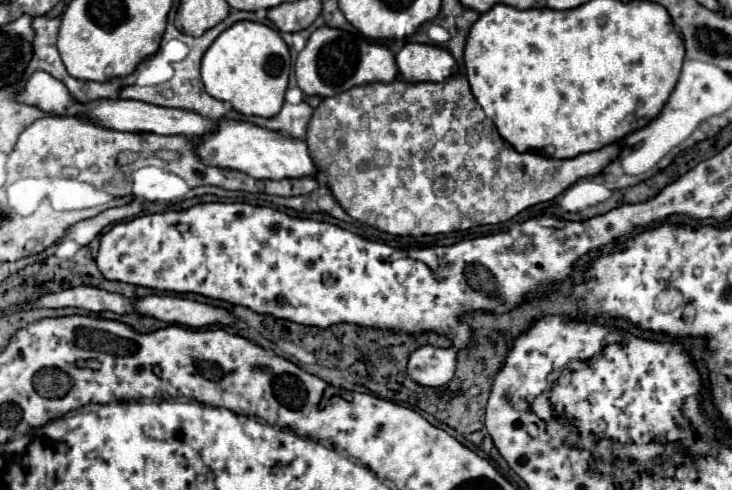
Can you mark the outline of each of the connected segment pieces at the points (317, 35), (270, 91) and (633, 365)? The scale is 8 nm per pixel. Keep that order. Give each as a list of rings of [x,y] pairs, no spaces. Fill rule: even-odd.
[[[326,25],[316,29],[310,35],[306,47],[298,53],[298,59],[296,59],[298,87],[306,95],[332,97],[356,85],[366,85],[374,81],[390,83],[396,77],[398,77],[398,67],[394,61],[394,53],[386,45],[378,41],[374,43],[362,33],[342,31],[342,29],[334,29]]]
[[[238,21],[226,31],[222,31],[204,53],[200,67],[200,75],[208,95],[220,101],[230,101],[232,107],[242,115],[258,115],[258,117],[274,117],[280,113],[284,105],[284,91],[288,87],[288,73],[290,73],[288,45],[284,43],[284,39],[276,29],[254,21]]]
[[[630,337],[626,345],[618,345],[618,343],[608,345],[600,361],[614,361],[614,373],[564,373],[548,393],[550,403],[556,407],[556,411],[564,409],[576,417],[576,429],[582,435],[612,437],[612,439],[636,441],[636,443],[646,443],[652,439],[674,441],[692,435],[690,423],[682,417],[680,409],[686,397],[698,393],[700,375],[690,363],[690,359],[686,357],[682,345]]]

